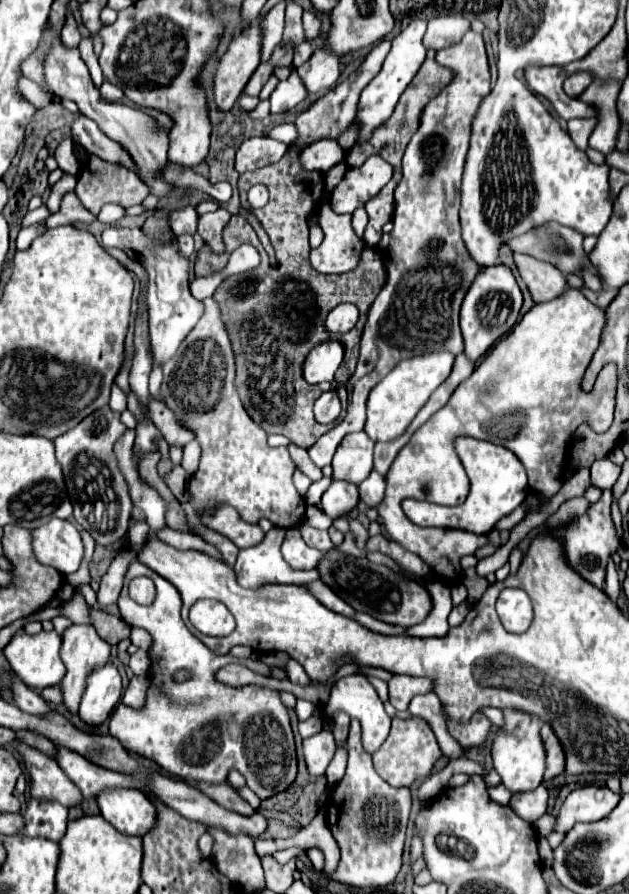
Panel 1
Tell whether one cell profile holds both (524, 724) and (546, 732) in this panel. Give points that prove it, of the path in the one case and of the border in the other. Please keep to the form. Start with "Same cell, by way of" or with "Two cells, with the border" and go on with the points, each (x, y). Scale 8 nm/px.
Two cells, with the border (542, 723), (540, 737), (542, 740), (542, 745), (545, 749), (546, 768), (545, 773), (543, 774), (545, 783)

